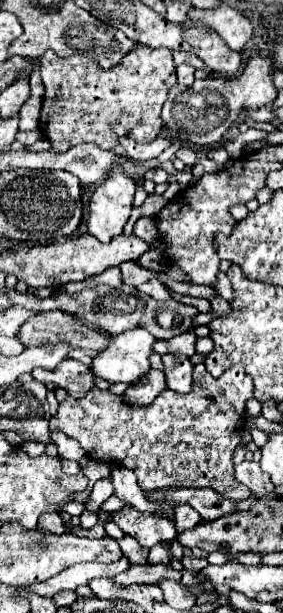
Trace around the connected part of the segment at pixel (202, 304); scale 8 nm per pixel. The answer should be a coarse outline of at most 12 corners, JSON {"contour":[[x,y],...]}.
{"contour":[[171,292],[174,300],[196,307],[202,313],[212,311],[205,298]]}

